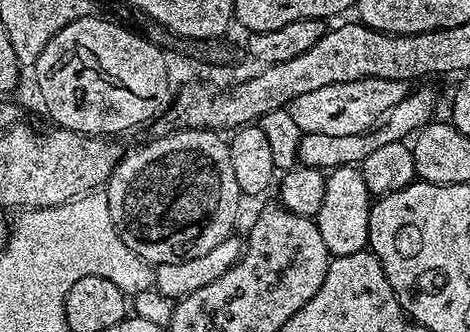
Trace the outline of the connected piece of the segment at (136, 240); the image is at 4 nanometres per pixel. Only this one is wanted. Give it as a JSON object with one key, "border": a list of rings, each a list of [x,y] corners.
{"border":[[[175,128],[172,134],[155,138],[132,154],[130,151],[111,173],[105,187],[109,216],[127,247],[152,266],[196,259],[217,248],[221,240],[232,237],[241,195],[233,177],[227,142],[219,138],[222,137],[214,130]]]}

